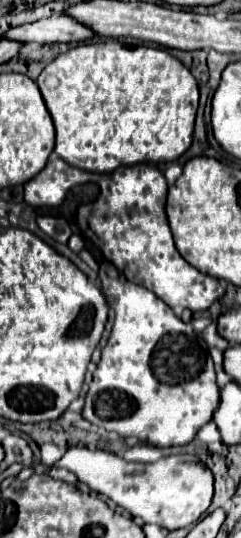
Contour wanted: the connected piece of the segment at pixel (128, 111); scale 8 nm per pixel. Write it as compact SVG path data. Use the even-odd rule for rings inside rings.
M119 40L81 44L47 64L37 78L37 86L55 124L55 152L71 166L107 174L119 166L171 162L191 146L199 86L193 74L161 48L143 44L127 46Z

